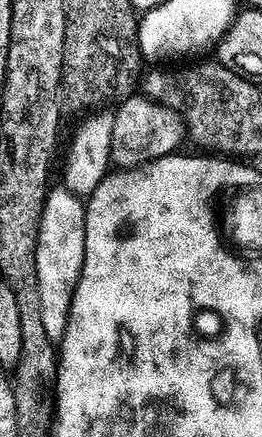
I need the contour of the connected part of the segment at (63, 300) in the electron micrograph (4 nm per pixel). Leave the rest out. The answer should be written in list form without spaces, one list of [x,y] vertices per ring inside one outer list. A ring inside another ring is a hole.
[[[61,199],[58,203],[46,202],[45,211],[39,217],[37,232],[37,281],[41,289],[43,314],[47,323],[47,333],[55,340],[65,338],[65,328],[69,322],[69,311],[73,308],[73,298],[81,275],[85,271],[85,250],[87,249],[87,229],[85,217],[87,207],[84,202],[72,203]]]

